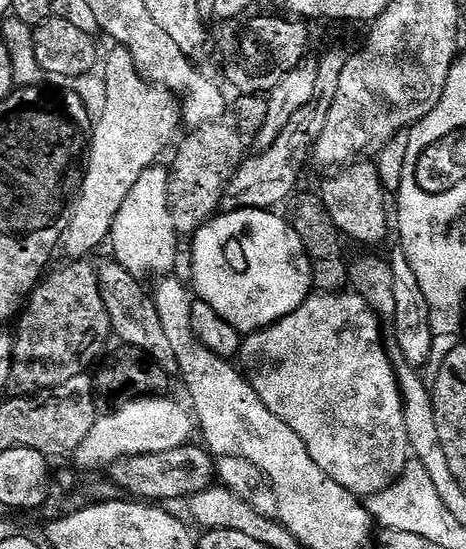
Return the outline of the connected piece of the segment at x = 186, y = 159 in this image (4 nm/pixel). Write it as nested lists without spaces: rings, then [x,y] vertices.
[[[223,122],[203,124],[199,128],[190,129],[178,142],[183,146],[183,152],[175,152],[179,155],[179,164],[175,166],[175,176],[167,176],[167,194],[165,205],[169,213],[172,231],[176,234],[194,235],[194,232],[203,225],[206,220],[216,215],[219,200],[225,190],[225,186],[233,178],[235,171],[245,159],[243,144],[239,141],[240,133],[234,127],[226,128]]]

